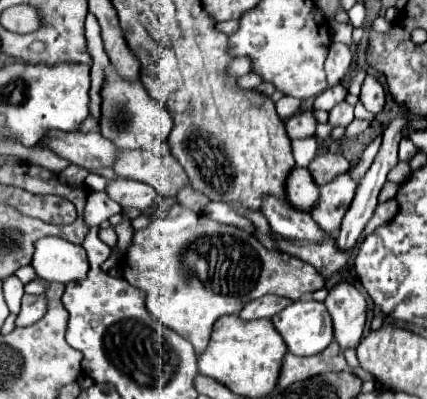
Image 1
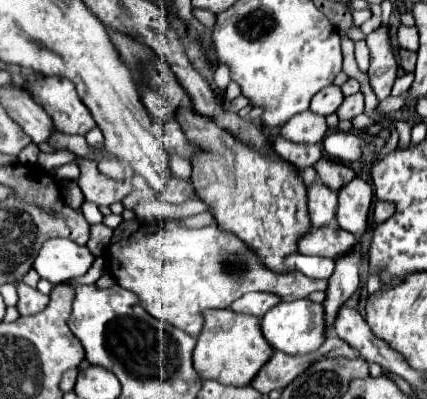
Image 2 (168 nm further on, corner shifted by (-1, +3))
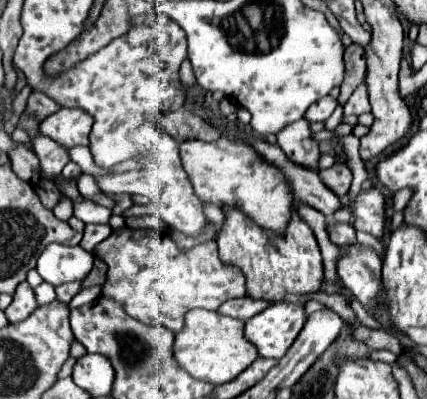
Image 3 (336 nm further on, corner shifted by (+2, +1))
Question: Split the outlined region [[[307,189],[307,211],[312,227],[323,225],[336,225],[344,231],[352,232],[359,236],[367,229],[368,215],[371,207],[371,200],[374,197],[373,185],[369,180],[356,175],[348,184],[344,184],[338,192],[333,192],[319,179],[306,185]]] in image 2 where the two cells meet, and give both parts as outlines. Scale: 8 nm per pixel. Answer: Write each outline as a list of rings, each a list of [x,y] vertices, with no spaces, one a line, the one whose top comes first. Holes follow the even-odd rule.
[[[356,175],[336,193],[336,225],[344,231],[359,236],[367,229],[371,200],[374,197],[373,185],[369,180]]]
[[[319,179],[306,185],[307,211],[312,227],[333,225],[336,223],[336,205],[338,196]]]

